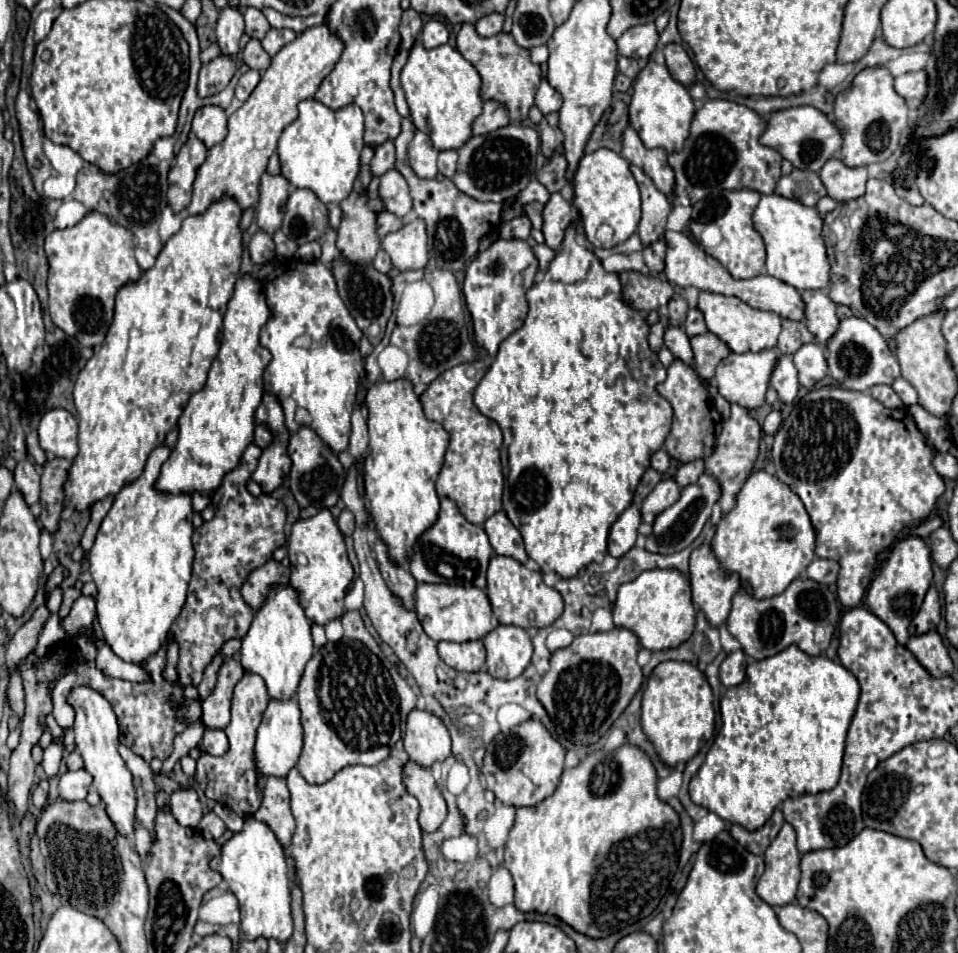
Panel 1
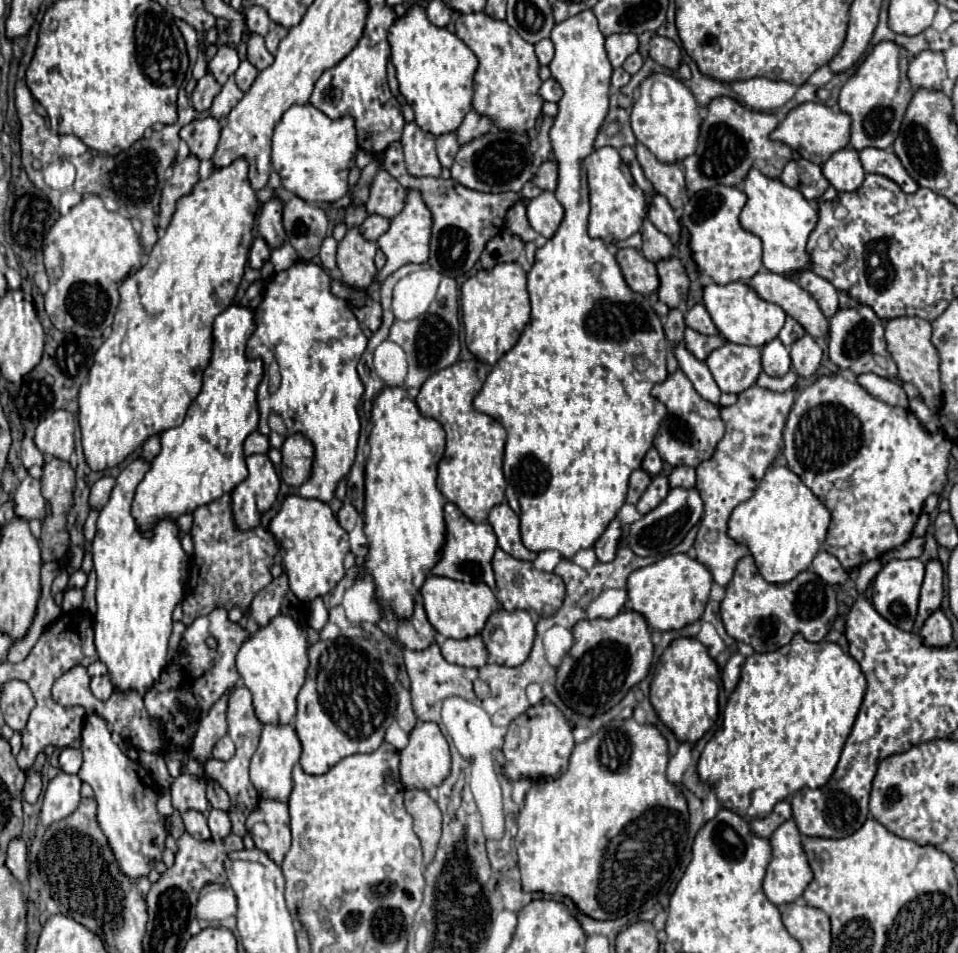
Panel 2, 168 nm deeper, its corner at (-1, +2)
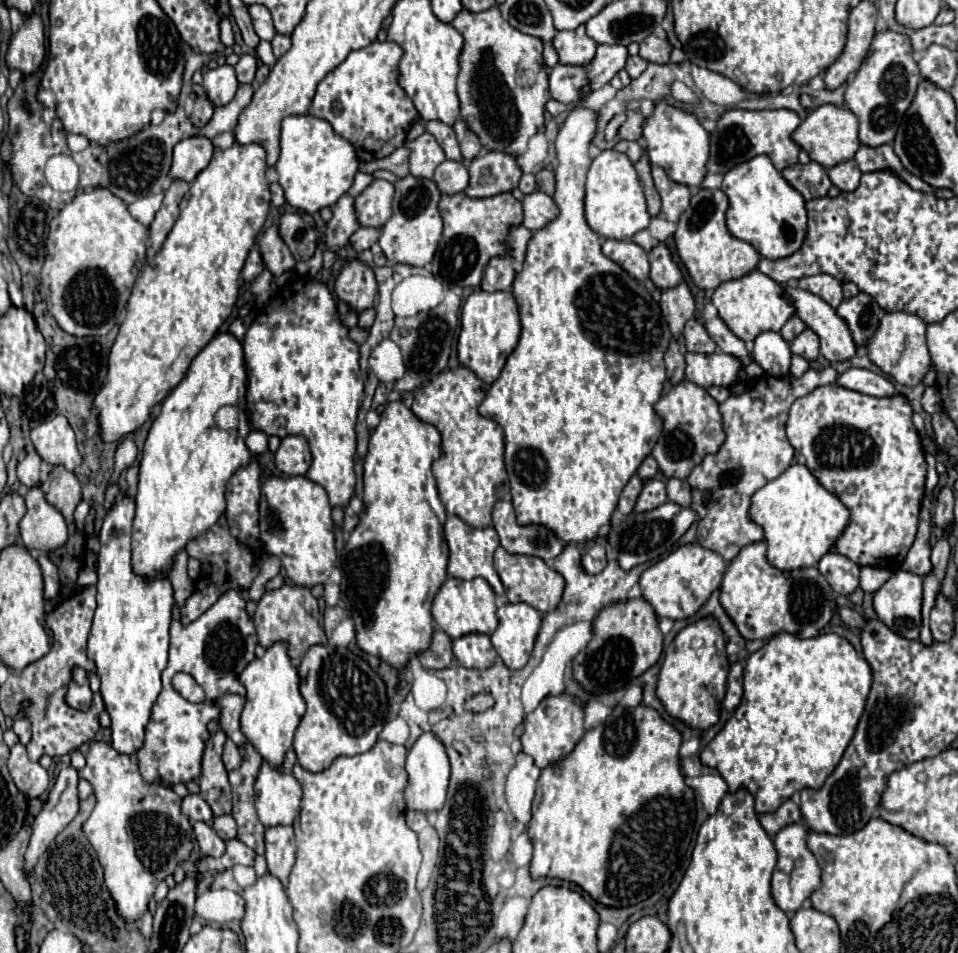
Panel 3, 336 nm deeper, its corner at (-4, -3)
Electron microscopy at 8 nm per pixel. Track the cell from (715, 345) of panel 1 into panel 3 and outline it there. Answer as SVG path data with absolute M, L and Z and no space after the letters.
M692 318L684 328L684 344L688 352L702 352L702 354L716 352L716 342L708 336L704 324L696 318Z

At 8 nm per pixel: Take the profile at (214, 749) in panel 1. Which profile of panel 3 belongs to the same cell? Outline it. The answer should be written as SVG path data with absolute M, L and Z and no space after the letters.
M226 740L224 744L224 764L226 770L236 770L240 766L240 752L232 740Z

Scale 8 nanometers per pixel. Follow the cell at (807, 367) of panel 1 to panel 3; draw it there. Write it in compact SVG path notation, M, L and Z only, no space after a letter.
M806 328L806 330L790 344L790 350L792 350L794 354L804 356L806 360L816 360L818 354L820 354L820 340L818 340L818 336L816 336L810 328Z

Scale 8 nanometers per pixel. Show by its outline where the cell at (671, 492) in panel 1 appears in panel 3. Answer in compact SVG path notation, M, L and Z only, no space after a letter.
M652 478L652 480L644 482L644 488L640 492L640 498L636 500L634 510L636 512L648 512L648 510L658 508L664 502L666 502L666 484L662 480Z

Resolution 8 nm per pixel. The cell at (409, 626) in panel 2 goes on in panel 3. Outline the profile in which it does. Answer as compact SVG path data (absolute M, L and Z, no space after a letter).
M436 630L430 648L420 654L422 666L428 670L444 670L444 668L452 666L452 660L454 660L452 638L446 632Z

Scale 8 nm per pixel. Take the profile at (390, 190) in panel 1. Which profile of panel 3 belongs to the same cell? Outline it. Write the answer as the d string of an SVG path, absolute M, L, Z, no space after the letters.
M374 180L364 192L354 198L354 210L360 226L382 228L392 216L394 186L388 180Z

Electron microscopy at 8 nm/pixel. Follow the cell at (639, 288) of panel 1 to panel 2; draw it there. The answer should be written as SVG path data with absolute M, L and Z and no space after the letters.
M619 249L615 255L621 273L627 281L627 285L645 297L657 293L659 289L659 277L655 271L655 263L647 261L639 251L635 249Z

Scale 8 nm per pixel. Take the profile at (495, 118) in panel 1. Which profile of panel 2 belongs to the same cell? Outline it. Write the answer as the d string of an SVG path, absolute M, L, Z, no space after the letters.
M469 111L461 123L461 127L457 129L457 139L459 143L469 143L475 137L485 135L489 129L493 127L493 121L485 115L479 115L477 111Z

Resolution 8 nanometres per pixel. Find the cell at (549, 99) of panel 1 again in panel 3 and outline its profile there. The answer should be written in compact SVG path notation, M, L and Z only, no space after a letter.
M598 46L588 66L556 64L550 74L550 96L562 104L576 104L582 98L582 88L592 92L608 84L624 68L626 58L624 46Z

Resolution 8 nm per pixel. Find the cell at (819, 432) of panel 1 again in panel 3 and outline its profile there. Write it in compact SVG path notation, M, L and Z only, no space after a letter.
M838 384L820 386L792 404L786 422L786 434L794 450L804 456L804 464L822 482L822 486L836 494L852 512L852 520L838 538L836 550L848 556L858 566L900 566L916 536L918 510L924 498L928 468L922 452L922 442L912 424L910 400L904 394L876 398L842 388Z

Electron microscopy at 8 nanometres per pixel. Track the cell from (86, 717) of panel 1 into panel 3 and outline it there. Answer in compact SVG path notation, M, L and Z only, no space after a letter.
M92 742L80 778L86 778L96 794L96 806L82 834L92 842L104 866L104 884L116 902L116 912L124 922L138 924L156 886L192 852L194 830L180 810L182 798L170 788L144 782L132 758L118 754L106 742Z

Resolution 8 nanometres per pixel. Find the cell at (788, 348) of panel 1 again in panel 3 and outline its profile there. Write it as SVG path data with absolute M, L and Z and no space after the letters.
M794 314L794 316L784 324L784 328L780 330L780 334L782 334L782 338L784 338L786 342L792 342L804 328L806 328L806 324Z

